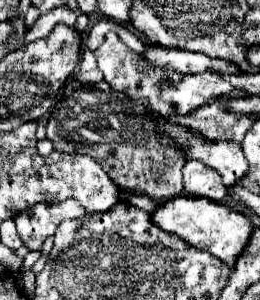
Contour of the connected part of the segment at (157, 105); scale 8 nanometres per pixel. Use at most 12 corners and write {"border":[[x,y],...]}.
{"border":[[117,34],[95,52],[105,82],[161,116],[233,86],[215,72],[149,66]]}

